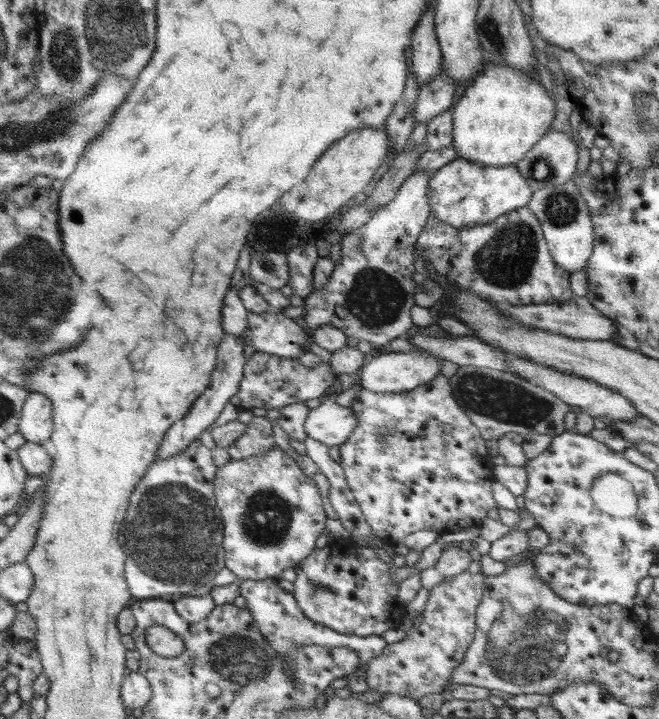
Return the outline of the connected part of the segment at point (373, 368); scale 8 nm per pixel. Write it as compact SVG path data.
M423 348L411 352L383 350L362 366L359 372L360 385L371 392L411 392L415 388L435 379L441 370L441 359Z

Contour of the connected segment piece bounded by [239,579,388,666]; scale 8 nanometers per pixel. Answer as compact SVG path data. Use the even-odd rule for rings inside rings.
M279 579L248 580L239 581L242 588L241 596L246 600L246 607L253 613L259 628L265 638L271 641L271 645L279 651L282 660L291 655L291 651L297 651L301 645L321 645L326 647L347 647L357 651L364 661L364 665L376 656L379 656L385 648L387 642L379 635L357 636L349 633L342 633L329 628L324 624L311 620L300 609L296 597L291 592L286 592L279 586Z

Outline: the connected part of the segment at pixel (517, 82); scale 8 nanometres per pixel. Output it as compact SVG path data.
M505 64L485 68L474 80L454 108L452 146L459 157L477 164L516 165L543 138L553 118L553 104L537 80Z

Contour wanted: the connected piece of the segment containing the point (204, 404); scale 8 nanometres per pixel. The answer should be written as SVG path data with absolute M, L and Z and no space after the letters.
M224 336L218 352L216 370L212 374L212 383L209 388L196 400L191 411L184 419L178 420L165 435L165 442L161 443L161 448L157 451L158 460L169 460L171 456L177 456L181 452L185 452L190 444L199 440L199 436L205 432L205 428L209 428L217 422L217 418L221 416L221 412L225 410L225 406L231 402L231 399L240 391L241 381L244 379L245 365L248 358L245 357L245 340L241 340L241 336Z

